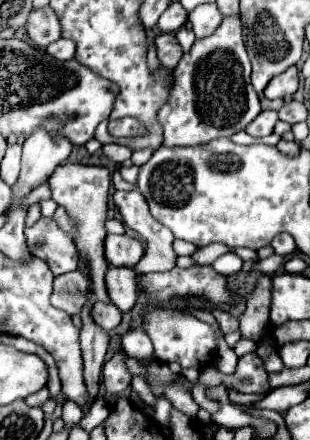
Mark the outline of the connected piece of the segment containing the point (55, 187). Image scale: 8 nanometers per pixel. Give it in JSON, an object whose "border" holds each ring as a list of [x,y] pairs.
{"border":[[[62,163],[54,169],[54,173],[46,181],[52,191],[52,199],[64,207],[72,221],[78,225],[78,235],[76,235],[76,245],[88,257],[88,273],[92,273],[92,285],[96,289],[96,297],[100,301],[108,301],[108,293],[104,293],[104,269],[108,269],[108,263],[104,261],[104,253],[100,249],[106,229],[106,211],[108,211],[108,187],[110,187],[110,171],[104,167],[94,167],[94,165],[80,165],[80,163]]]}

